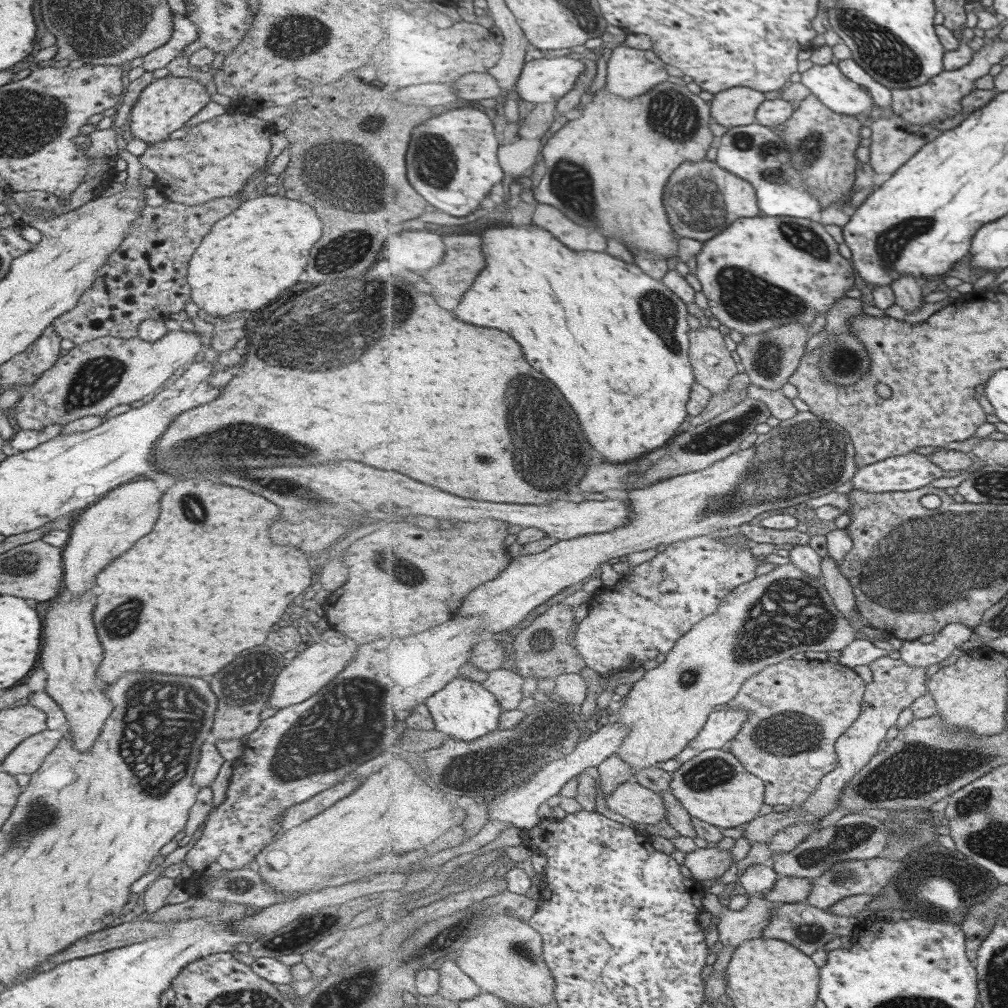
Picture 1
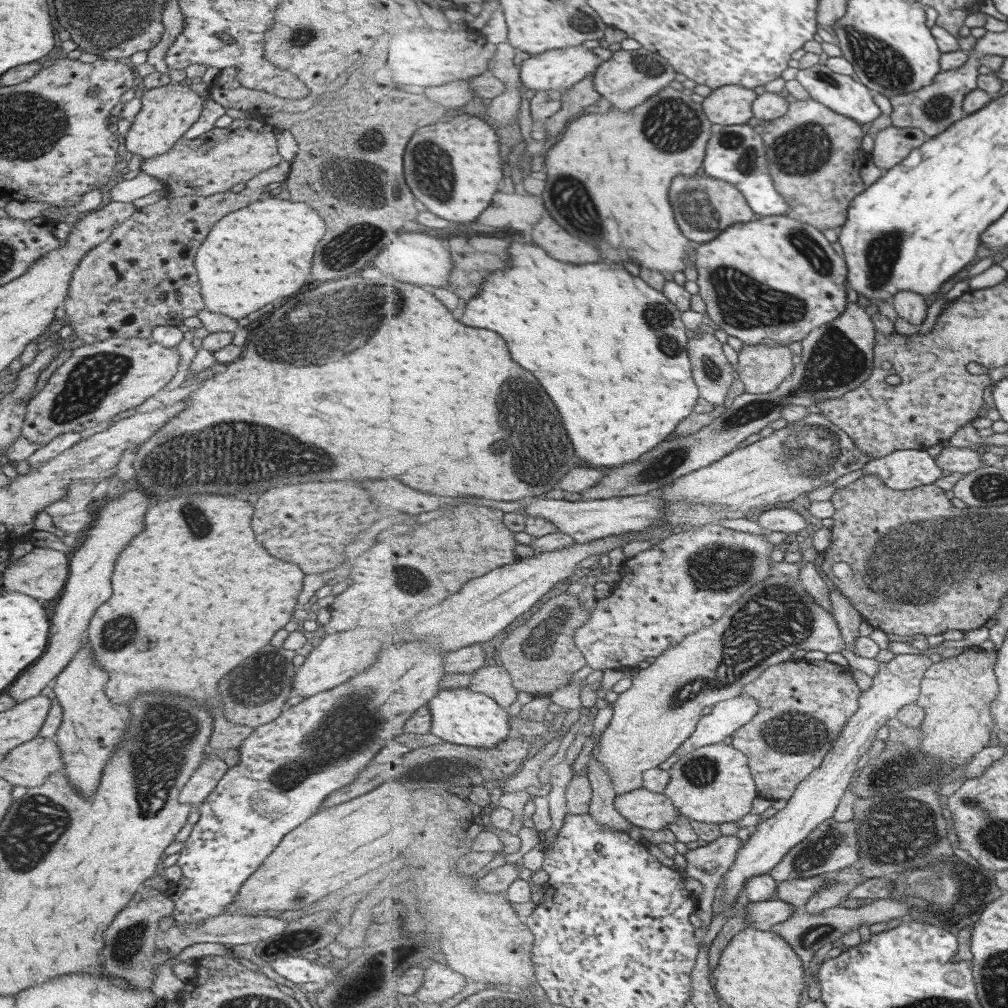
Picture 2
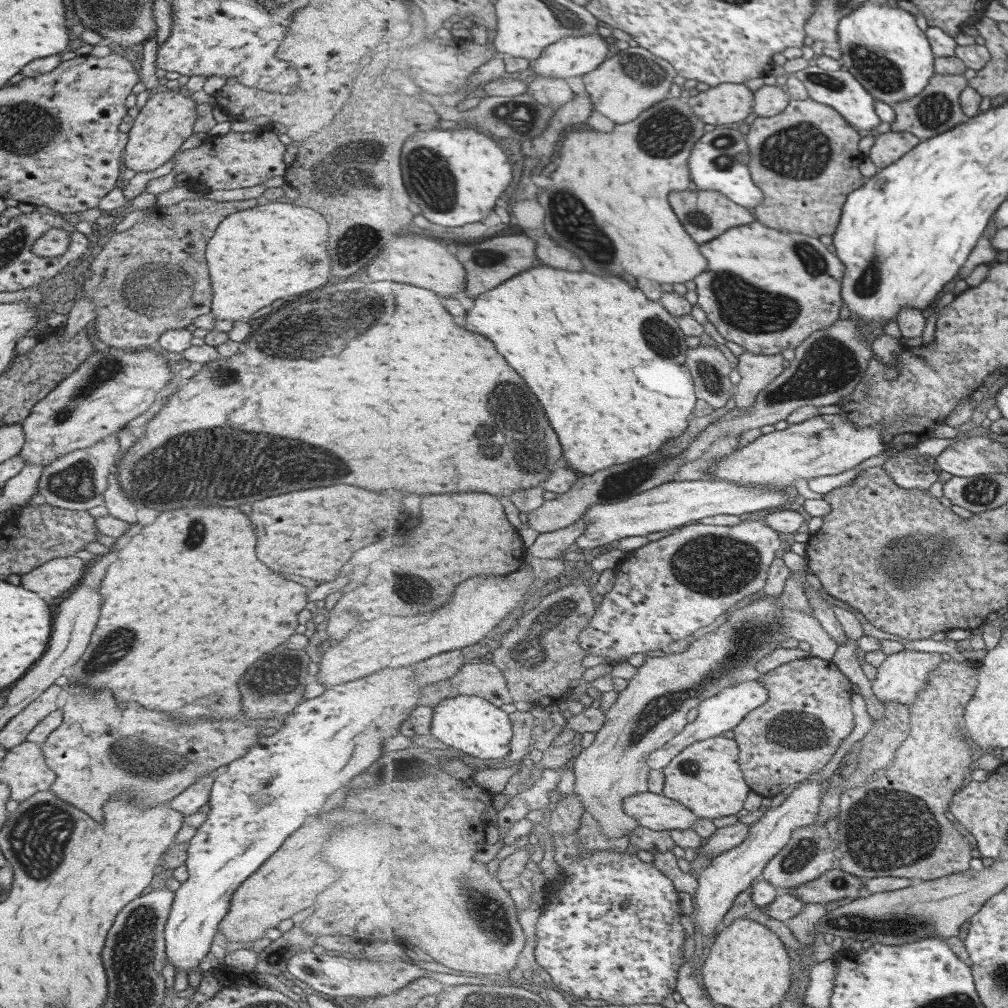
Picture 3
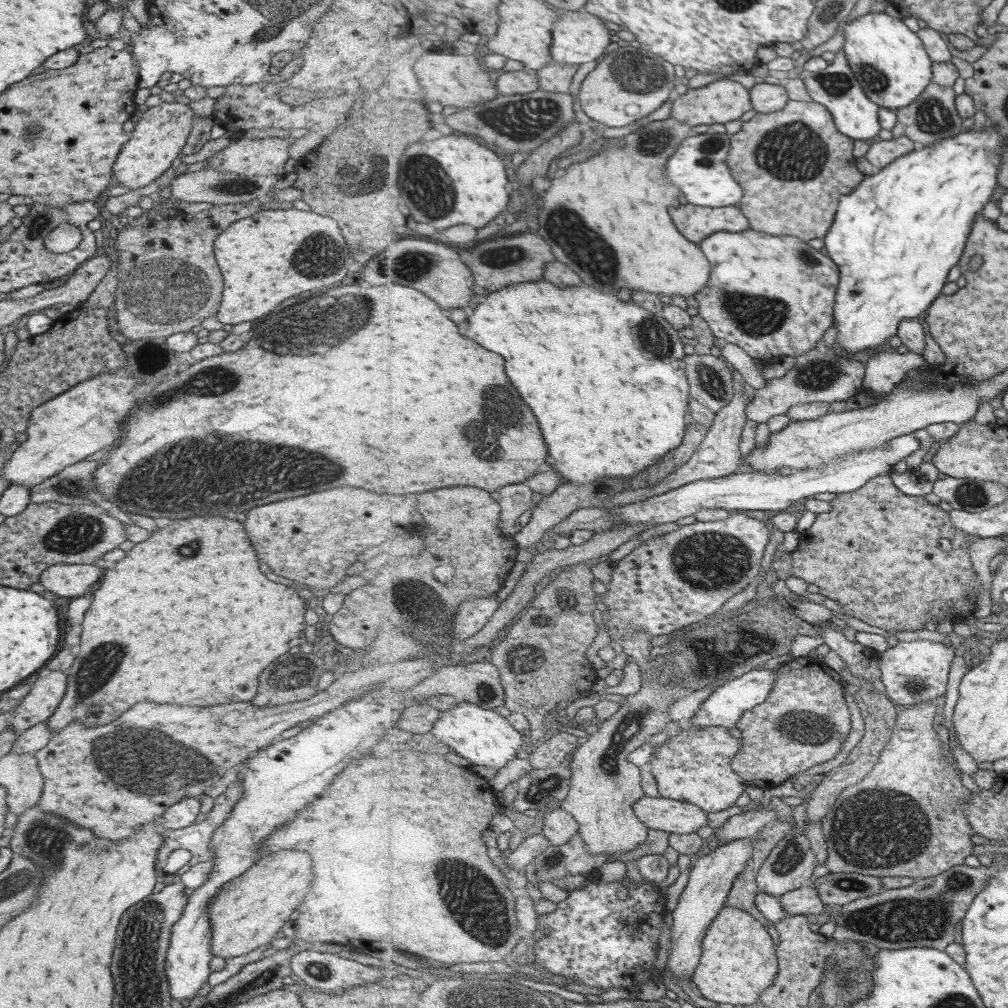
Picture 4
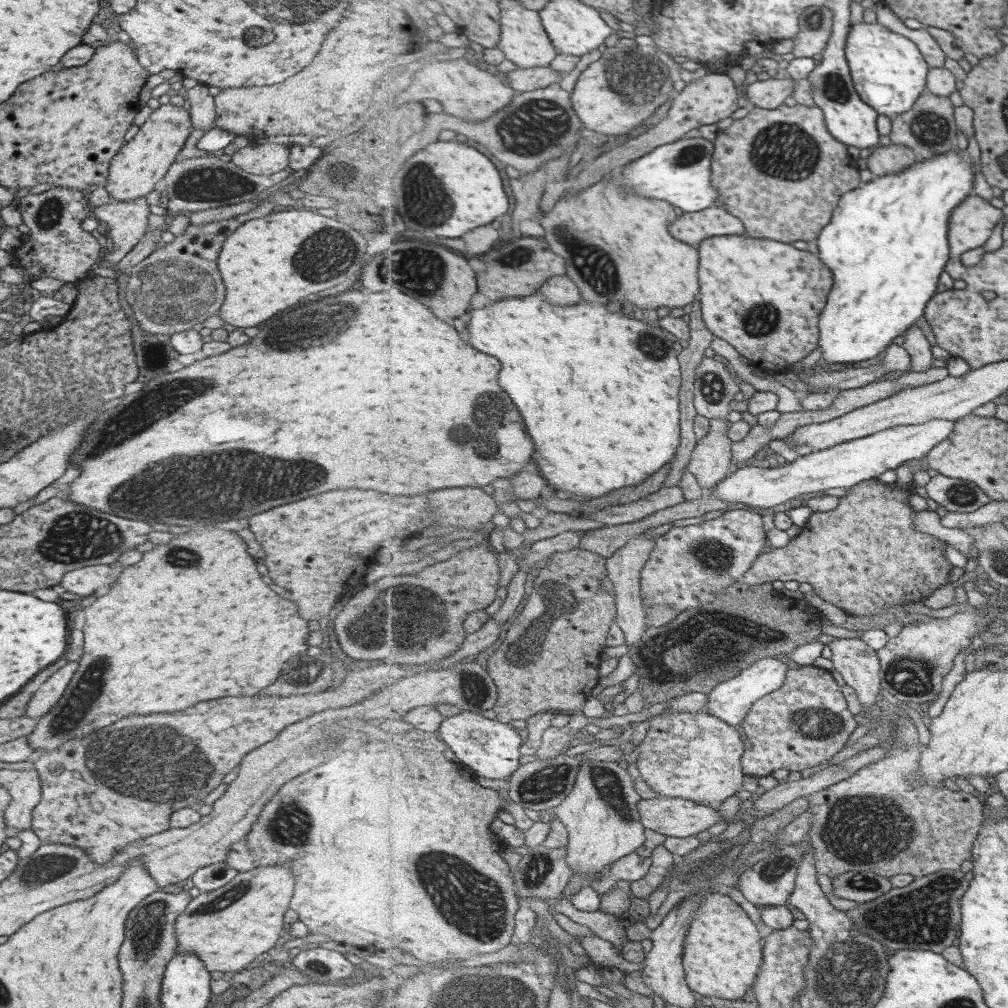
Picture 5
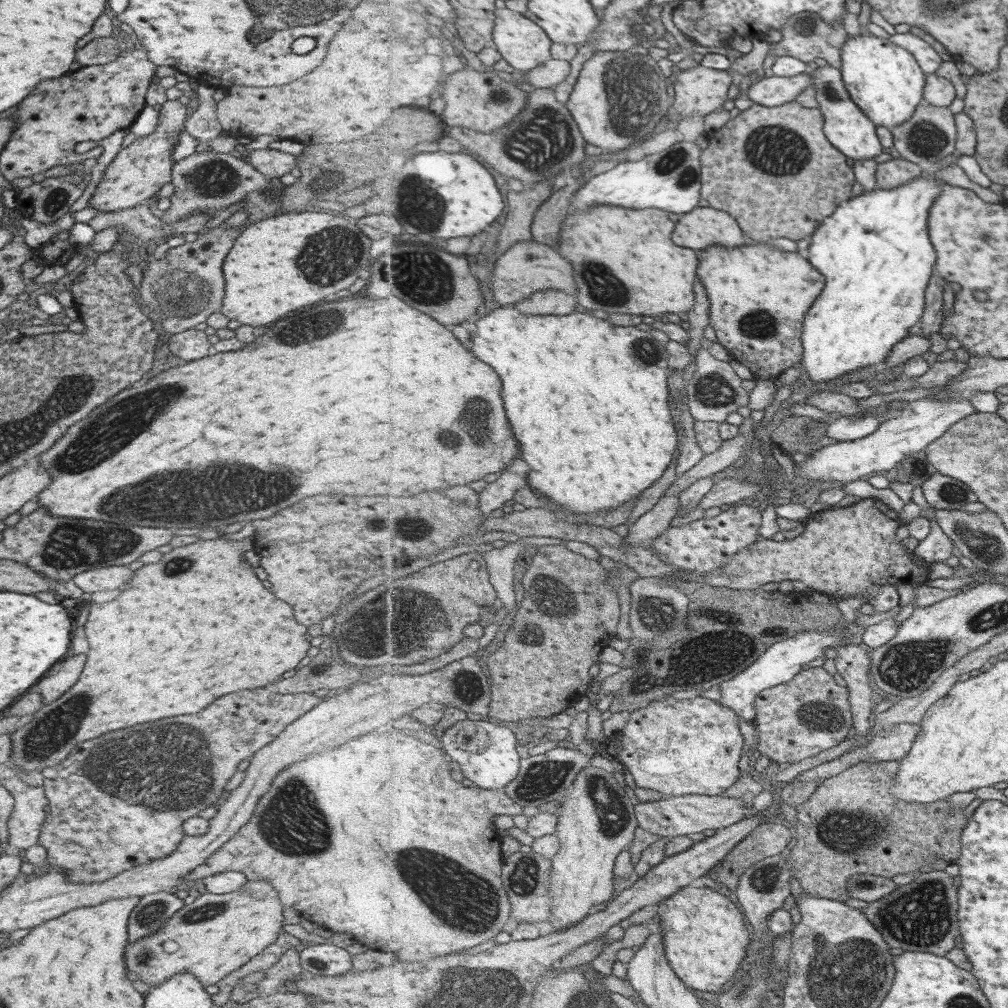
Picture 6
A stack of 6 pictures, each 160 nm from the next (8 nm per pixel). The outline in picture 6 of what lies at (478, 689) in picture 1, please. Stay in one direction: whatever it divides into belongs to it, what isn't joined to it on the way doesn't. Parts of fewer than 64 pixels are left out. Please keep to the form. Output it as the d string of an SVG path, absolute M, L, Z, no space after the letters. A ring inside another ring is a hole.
M463 720L449 728L442 737L444 751L460 766L463 776L469 779L476 787L485 790L501 791L508 787L512 780L520 775L521 756L517 752L519 736L513 730L498 726L491 720Z

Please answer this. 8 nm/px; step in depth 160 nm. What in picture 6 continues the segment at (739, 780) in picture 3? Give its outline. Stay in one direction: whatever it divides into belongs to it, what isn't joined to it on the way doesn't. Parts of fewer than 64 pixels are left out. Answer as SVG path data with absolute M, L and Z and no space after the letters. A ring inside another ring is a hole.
M699 695L693 699L675 699L665 696L655 699L646 707L634 710L625 727L615 735L615 744L620 747L619 763L631 770L636 786L657 790L667 796L725 794L739 780L741 756L745 746L744 734L740 730L741 718L732 708L727 708L717 700Z

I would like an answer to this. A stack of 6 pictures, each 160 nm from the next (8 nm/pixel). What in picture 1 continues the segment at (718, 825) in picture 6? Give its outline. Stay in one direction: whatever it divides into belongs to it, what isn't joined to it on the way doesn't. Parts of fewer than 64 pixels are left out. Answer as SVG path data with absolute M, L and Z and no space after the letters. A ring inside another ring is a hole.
M631 780L607 796L607 805L611 811L643 826L657 824L668 816L661 794Z

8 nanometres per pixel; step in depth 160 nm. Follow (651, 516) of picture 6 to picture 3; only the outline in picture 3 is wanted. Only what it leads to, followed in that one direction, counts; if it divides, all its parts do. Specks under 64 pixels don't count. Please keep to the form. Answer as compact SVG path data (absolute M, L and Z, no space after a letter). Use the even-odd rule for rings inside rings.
M759 595L744 607L731 611L725 622L717 630L713 630L713 634L709 632L697 637L685 651L666 652L665 656L647 658L638 668L636 675L630 679L628 687L617 695L616 702L605 713L604 725L592 737L589 748L574 760L574 796L587 811L593 813L608 837L619 838L631 834L640 826L637 820L625 812L624 802L648 789L648 757L685 731L685 727L690 724L687 716L693 708L697 709L704 700L717 696L726 688L758 680L762 674L757 670L757 664L769 654L773 654L786 640L794 638L799 642L807 642L811 656L823 660L831 661L836 655L838 642L822 627L821 621L814 613L783 608L777 604L777 600L779 595Z

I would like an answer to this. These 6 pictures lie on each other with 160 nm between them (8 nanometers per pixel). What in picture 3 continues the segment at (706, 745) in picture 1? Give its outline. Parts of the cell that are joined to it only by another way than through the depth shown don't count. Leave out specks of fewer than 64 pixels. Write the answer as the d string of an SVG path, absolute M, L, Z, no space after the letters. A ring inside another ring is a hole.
M750 680L749 682L742 682L734 687L726 688L717 696L704 700L697 708L699 710L697 718L685 727L685 731L682 731L676 739L669 741L666 746L653 752L653 755L648 757L649 769L663 770L672 764L675 757L680 756L681 752L695 744L695 742L715 738L723 735L723 732L733 732L741 722L745 721L749 713L767 703L769 697L768 688L763 682Z

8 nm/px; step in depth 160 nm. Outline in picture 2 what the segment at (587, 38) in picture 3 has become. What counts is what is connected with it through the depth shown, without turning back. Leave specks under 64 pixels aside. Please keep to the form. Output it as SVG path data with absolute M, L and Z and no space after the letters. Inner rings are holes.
M583 46L551 50L531 56L529 60L521 64L521 83L526 88L536 92L541 90L561 90L565 92L566 89L571 89L577 83L580 83L586 76L595 73L601 64L603 64L601 58L591 52L591 49L583 48Z

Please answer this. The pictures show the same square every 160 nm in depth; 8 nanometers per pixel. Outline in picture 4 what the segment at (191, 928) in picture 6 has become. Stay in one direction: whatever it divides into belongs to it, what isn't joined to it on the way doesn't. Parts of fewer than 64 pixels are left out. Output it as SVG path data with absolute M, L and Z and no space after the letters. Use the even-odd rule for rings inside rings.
M281 850L261 858L243 874L219 887L208 904L212 956L223 959L243 956L277 937L289 914L308 893L311 878L311 862L303 852Z

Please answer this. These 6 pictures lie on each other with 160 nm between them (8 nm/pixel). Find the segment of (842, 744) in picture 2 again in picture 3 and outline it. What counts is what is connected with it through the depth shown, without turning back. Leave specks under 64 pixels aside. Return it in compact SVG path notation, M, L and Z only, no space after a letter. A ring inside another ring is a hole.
M908 651L888 656L877 668L877 677L873 680L872 690L883 704L895 702L911 706L920 692L927 686L928 676L943 662L941 653ZM828 779L811 780L809 784L800 784L780 806L767 810L756 823L751 825L751 832L738 847L724 852L721 856L717 856L717 859L710 860L711 865L696 878L698 886L694 894L694 910L690 917L695 931L703 934L706 945L711 942L710 936L713 932L723 926L724 918L739 894L752 888L756 878L762 877L769 862L784 849L786 844L789 844L797 830L816 822L823 802L821 786L823 782L827 784L827 781Z

